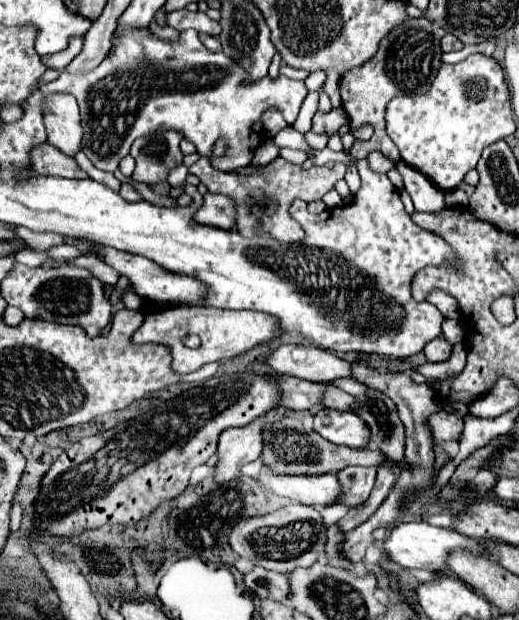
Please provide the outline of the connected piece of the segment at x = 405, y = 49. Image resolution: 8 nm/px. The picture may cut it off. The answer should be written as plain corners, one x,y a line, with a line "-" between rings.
406,17
398,27
394,27
382,41
376,51
376,55
366,61
360,67
354,67
346,71
340,79
340,93
342,93
342,107
350,117
352,129
358,129
358,125
370,123
374,127
374,137
370,141
356,141
350,155
354,159
368,157
370,151
384,153
390,161
398,163
400,153
394,141
386,135
384,125
384,109
396,95
402,93
426,93
430,89
438,69
440,69
442,49
440,39
432,31
432,23
424,17

